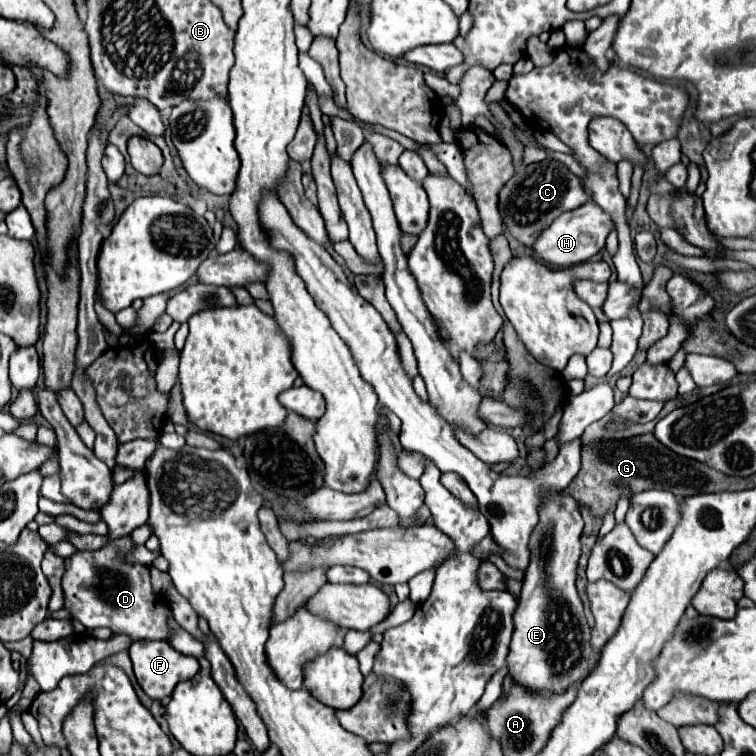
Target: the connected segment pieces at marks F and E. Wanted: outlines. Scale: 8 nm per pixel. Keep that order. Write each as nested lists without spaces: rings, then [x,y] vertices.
[[[135,641],[129,647],[129,657],[133,661],[137,683],[151,699],[157,699],[157,701],[169,697],[179,681],[193,679],[199,673],[199,661],[195,657],[175,651],[167,641]]]
[[[555,491],[547,503],[543,503],[539,511],[539,523],[535,525],[535,531],[529,539],[529,551],[531,559],[525,571],[523,589],[519,595],[519,603],[513,615],[515,631],[509,645],[507,655],[507,669],[513,679],[513,683],[519,683],[525,691],[549,691],[549,693],[563,693],[571,683],[577,683],[587,675],[587,671],[595,663],[595,651],[591,647],[591,627],[587,625],[585,611],[581,597],[575,587],[575,575],[577,575],[577,561],[581,555],[581,537],[583,531],[583,517],[579,513],[579,507],[575,505],[575,499],[569,495],[563,495],[561,491]]]

